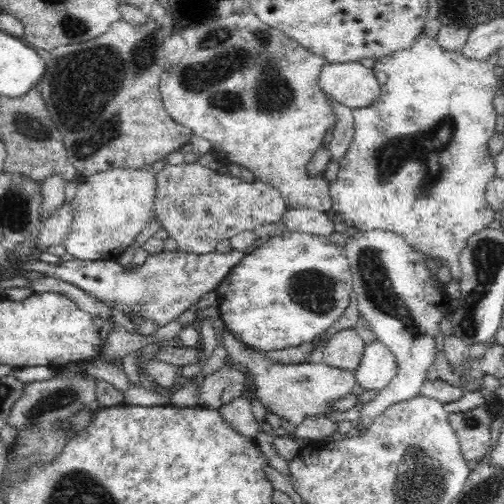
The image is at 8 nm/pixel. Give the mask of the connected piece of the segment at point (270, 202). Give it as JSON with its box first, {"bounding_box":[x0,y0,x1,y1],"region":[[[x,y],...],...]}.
{"bounding_box":[153,162,286,255],"region":[[[182,162],[177,165],[167,163],[156,176],[154,186],[153,222],[158,223],[158,228],[163,228],[168,238],[174,238],[178,243],[177,248],[185,253],[205,255],[216,250],[222,241],[230,241],[233,236],[246,232],[253,232],[263,224],[273,224],[281,220],[286,212],[286,201],[281,192],[274,186],[257,179],[246,182],[230,174],[220,175],[217,171],[208,169],[199,163]]]}

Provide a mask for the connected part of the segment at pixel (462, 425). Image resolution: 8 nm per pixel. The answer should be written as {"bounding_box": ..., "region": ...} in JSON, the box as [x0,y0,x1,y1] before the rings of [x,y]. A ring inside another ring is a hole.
{"bounding_box":[448,406,491,462],"region":[[[476,406],[466,412],[448,414],[448,422],[456,436],[465,462],[480,462],[491,446],[491,421],[487,406]]]}

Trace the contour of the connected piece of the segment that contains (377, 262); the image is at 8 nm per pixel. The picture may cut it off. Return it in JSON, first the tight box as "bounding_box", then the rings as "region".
{"bounding_box":[344,229,452,436],"region":[[[380,229],[368,232],[351,231],[349,240],[344,247],[351,271],[352,297],[357,304],[358,314],[374,333],[375,340],[386,345],[388,351],[394,355],[397,368],[396,376],[390,381],[390,384],[381,393],[376,393],[360,410],[360,415],[353,424],[351,434],[358,436],[363,435],[375,418],[390,405],[396,404],[398,401],[410,400],[410,398],[419,395],[421,386],[427,379],[428,371],[435,363],[435,356],[438,352],[436,337],[442,332],[440,323],[446,315],[450,314],[452,306],[450,304],[451,298],[446,291],[435,286],[434,279],[432,279],[422,255],[396,233]]]}

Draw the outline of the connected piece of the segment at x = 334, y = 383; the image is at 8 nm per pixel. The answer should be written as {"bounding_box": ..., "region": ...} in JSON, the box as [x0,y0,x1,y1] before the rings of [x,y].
{"bounding_box":[216,324,354,426],"region":[[[224,324],[221,332],[216,334],[216,339],[222,344],[226,353],[230,354],[232,361],[238,361],[246,367],[246,373],[250,376],[249,384],[256,384],[257,400],[268,410],[278,414],[282,420],[291,422],[294,426],[298,426],[304,420],[304,416],[330,414],[326,406],[338,398],[344,398],[354,386],[353,371],[328,366],[319,358],[311,362],[294,364],[274,362],[267,358],[263,351],[256,352],[246,347]]]}

